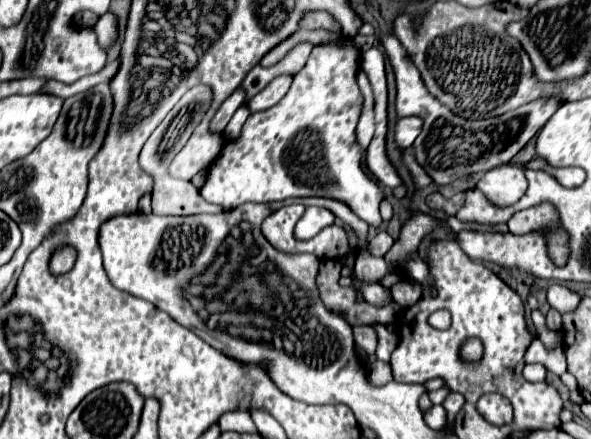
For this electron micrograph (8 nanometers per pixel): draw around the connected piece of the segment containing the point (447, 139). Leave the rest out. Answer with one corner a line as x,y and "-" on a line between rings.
378,35
378,39
384,45
384,51
394,67
396,75
396,113
398,117
410,117
416,115
424,121
422,133
414,141
414,157
416,161
426,169
426,173
434,179
436,185
454,183
456,179
480,171
488,171
500,165
510,163
510,159
542,129
542,125
552,117
552,113
562,105
558,97
552,99
536,99
528,105
522,105
514,111
508,111
498,117
490,119
462,119
454,115
448,107
438,103
436,97
432,97
420,77
420,71
412,63
406,49
400,45
396,35

